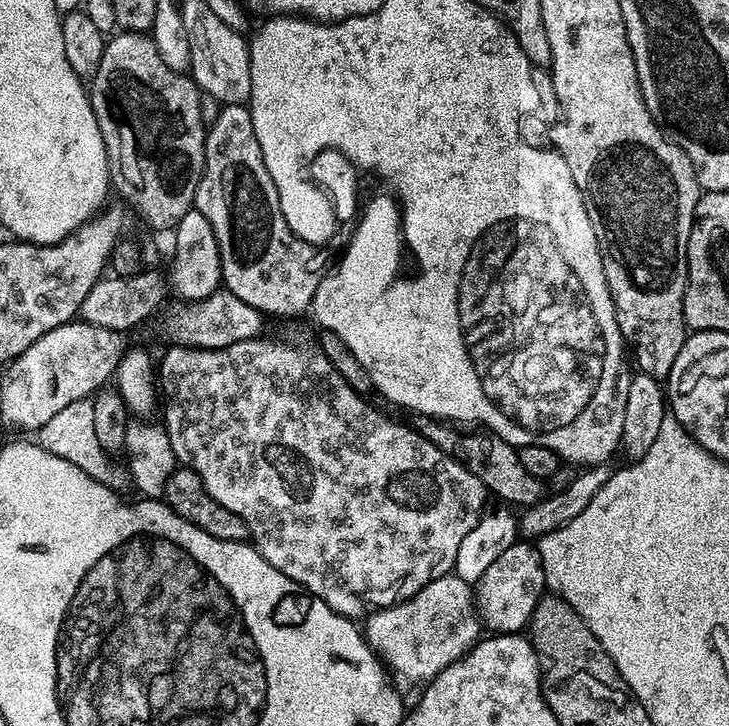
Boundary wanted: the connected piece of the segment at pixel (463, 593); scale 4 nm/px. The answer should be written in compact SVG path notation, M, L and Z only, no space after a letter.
M455 574L431 580L426 586L422 586L422 590L418 590L418 594L414 594L409 600L403 600L401 604L377 608L362 624L364 639L381 661L393 673L404 674L407 678L419 682L434 679L439 672L446 670L448 666L472 651L481 639L480 630L482 631L482 620L478 615L473 585Z

